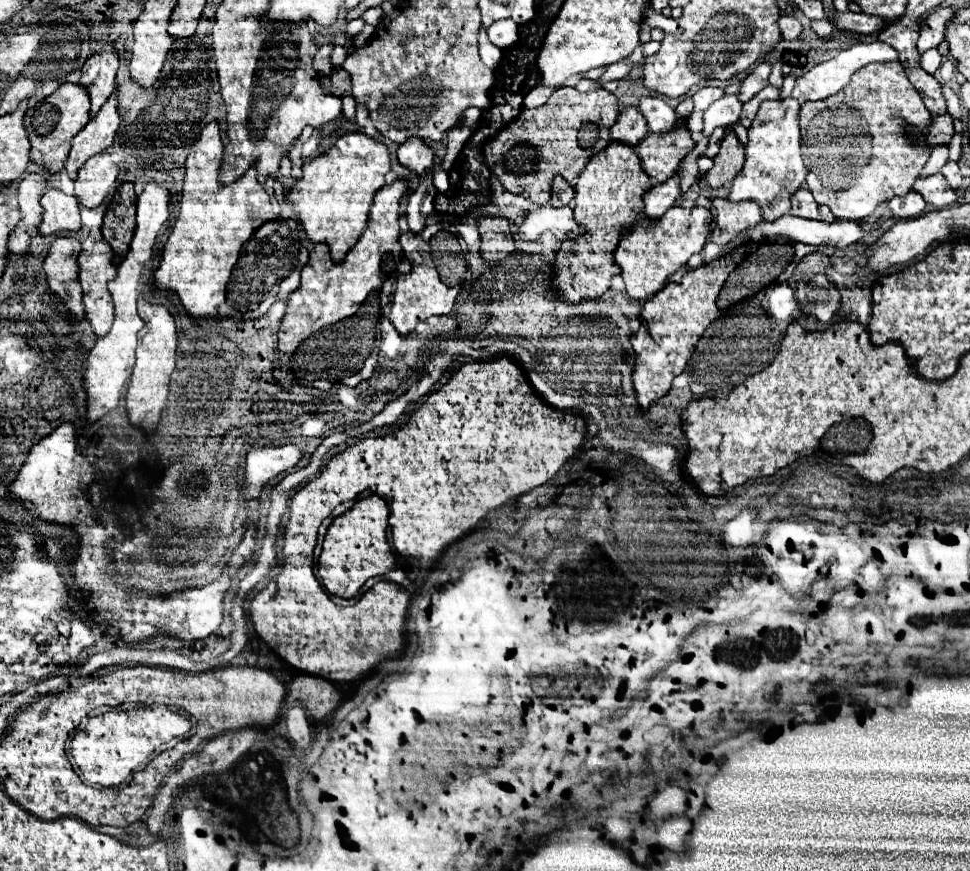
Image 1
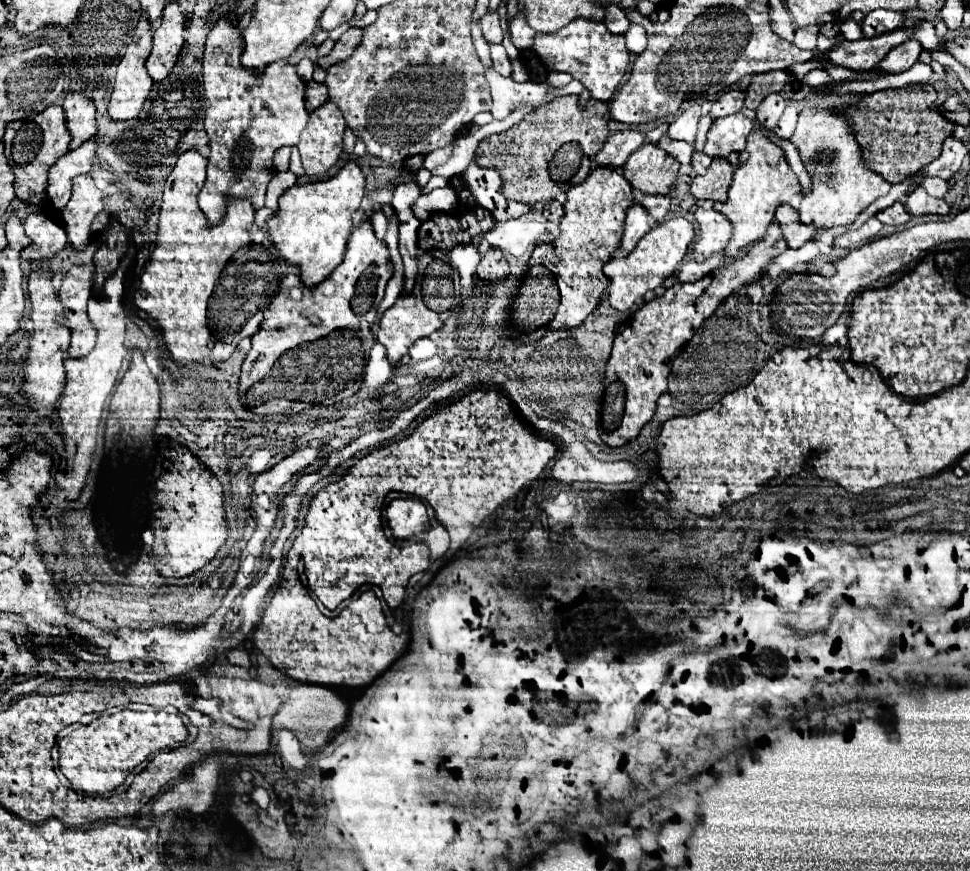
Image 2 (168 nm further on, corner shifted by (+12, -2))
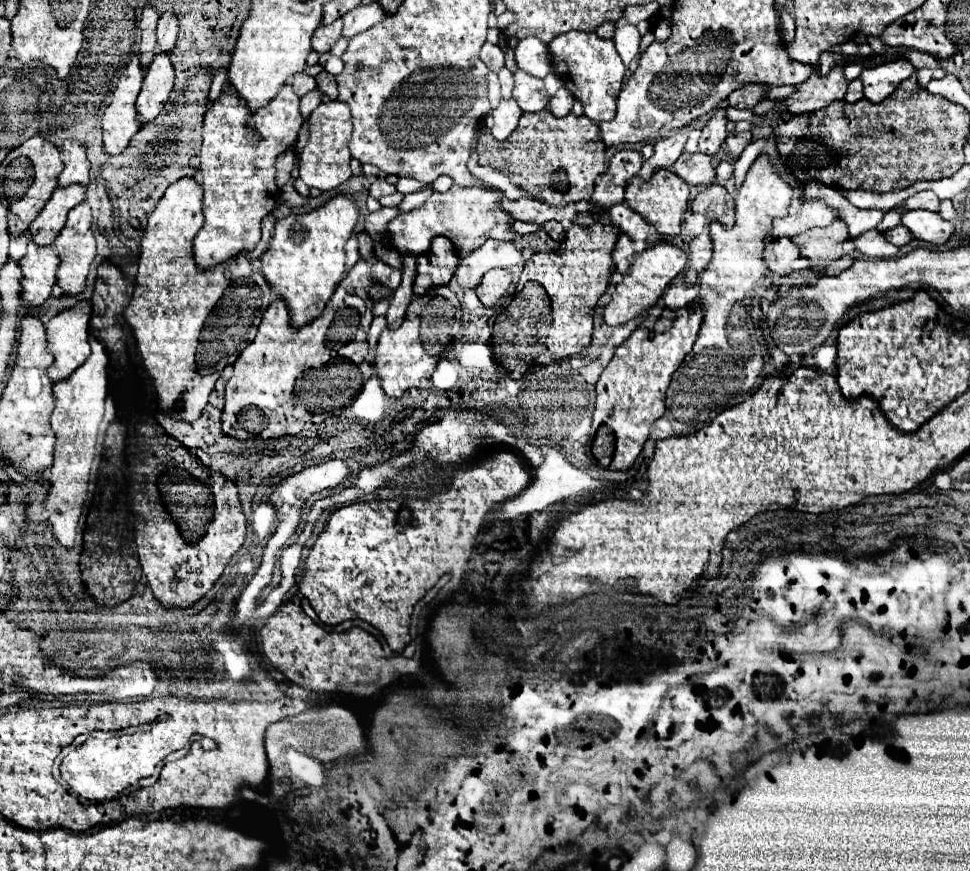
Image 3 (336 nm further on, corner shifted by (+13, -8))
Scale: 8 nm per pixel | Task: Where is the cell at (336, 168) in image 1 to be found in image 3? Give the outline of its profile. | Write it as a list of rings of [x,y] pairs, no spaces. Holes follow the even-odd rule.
[[[335,195],[325,205],[303,215],[277,219],[275,235],[269,249],[261,255],[265,279],[279,289],[279,297],[287,301],[291,323],[301,327],[319,317],[333,289],[345,275],[345,243],[359,219],[359,209],[351,195]]]

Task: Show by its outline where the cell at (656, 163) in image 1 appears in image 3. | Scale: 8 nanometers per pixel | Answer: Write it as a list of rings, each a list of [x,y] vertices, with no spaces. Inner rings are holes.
[[[661,169],[661,171],[655,171],[651,179],[639,179],[639,175],[635,175],[625,189],[625,203],[633,211],[641,213],[649,223],[653,223],[659,233],[677,235],[681,231],[679,223],[683,213],[687,211],[689,195],[691,195],[689,185],[681,177],[677,177],[669,169]]]

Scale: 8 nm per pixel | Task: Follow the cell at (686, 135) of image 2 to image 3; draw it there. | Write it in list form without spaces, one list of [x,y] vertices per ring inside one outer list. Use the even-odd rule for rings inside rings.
[[[675,133],[675,135],[667,137],[667,139],[657,141],[653,157],[643,163],[639,175],[643,179],[649,179],[653,175],[653,171],[657,171],[657,169],[669,169],[677,161],[677,157],[681,155],[681,151],[685,147],[685,141],[687,141],[685,133]]]

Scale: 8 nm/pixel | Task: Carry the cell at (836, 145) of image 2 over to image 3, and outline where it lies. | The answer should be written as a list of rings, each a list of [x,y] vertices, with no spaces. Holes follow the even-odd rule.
[[[835,219],[827,227],[813,227],[801,235],[795,235],[793,241],[799,245],[801,255],[813,261],[813,267],[823,267],[831,259],[841,255],[843,241],[849,239],[849,229],[843,219]]]

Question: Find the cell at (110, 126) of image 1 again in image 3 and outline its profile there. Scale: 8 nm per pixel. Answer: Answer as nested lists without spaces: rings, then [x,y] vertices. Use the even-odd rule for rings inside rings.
[[[57,187],[57,191],[53,191],[49,203],[43,207],[43,211],[35,217],[35,221],[31,223],[29,231],[31,231],[31,239],[37,245],[51,245],[55,241],[55,237],[59,235],[61,227],[67,221],[67,213],[81,203],[81,199],[85,199],[85,187]]]

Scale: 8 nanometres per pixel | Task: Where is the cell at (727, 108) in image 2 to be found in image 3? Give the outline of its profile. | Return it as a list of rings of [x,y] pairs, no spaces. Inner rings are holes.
[[[721,107],[713,113],[713,117],[707,121],[703,127],[701,139],[699,139],[699,149],[707,155],[715,155],[721,147],[721,143],[727,137],[727,111]]]

